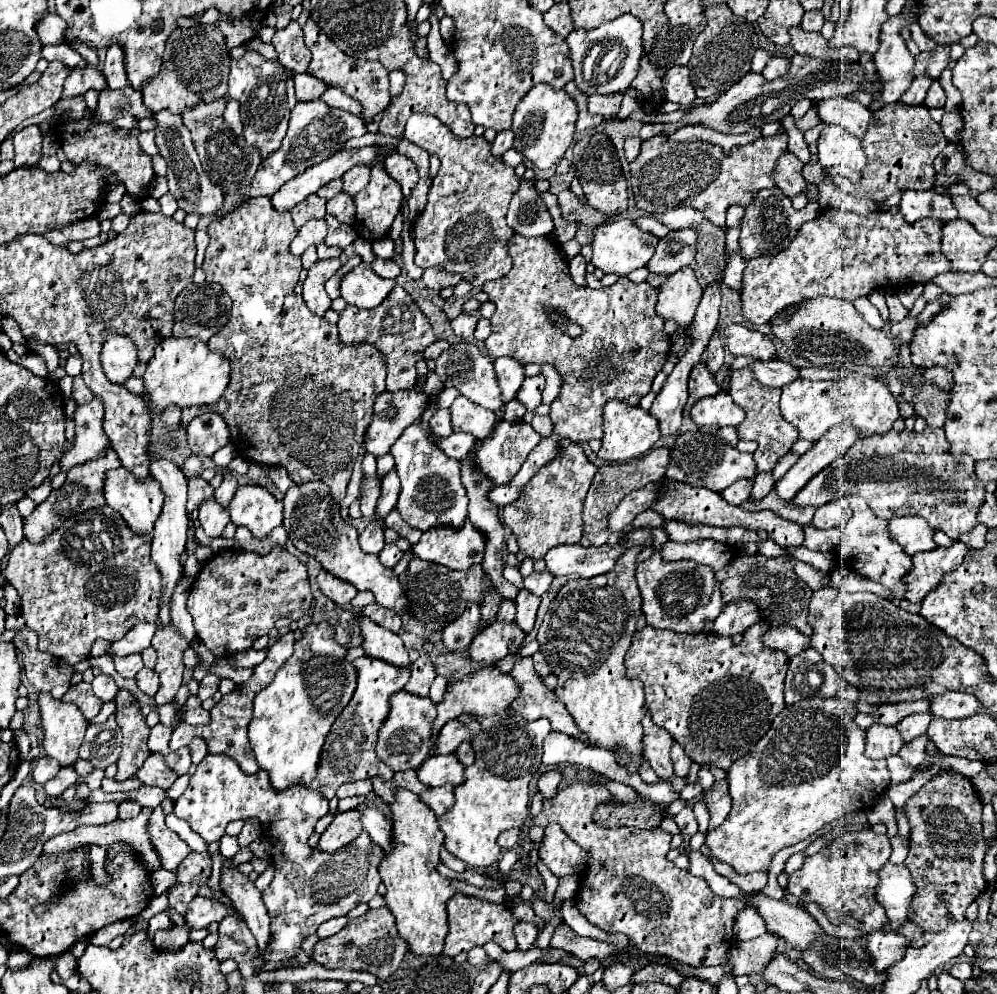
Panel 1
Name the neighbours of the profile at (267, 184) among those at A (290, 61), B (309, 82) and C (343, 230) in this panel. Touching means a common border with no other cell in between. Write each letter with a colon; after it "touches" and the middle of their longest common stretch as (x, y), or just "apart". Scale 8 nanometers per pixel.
A: apart
B: touches (309, 100)
C: apart

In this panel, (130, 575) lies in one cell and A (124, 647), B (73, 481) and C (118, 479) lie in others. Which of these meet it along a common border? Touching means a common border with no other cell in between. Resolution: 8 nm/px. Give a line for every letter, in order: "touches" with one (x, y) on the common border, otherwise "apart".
A: touches (131, 628)
B: touches (61, 524)
C: touches (126, 523)

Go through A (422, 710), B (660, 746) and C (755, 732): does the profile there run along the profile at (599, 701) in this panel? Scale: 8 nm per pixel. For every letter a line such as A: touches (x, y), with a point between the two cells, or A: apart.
A: apart
B: touches (641, 736)
C: touches (634, 679)

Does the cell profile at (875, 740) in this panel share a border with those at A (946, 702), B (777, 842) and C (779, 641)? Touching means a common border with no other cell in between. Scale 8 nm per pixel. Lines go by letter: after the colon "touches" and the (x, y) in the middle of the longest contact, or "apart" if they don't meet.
A: apart
B: touches (865, 754)
C: apart

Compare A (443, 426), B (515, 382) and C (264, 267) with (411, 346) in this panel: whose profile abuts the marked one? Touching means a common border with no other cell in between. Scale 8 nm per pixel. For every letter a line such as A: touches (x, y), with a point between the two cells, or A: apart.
A: apart
B: apart
C: touches (370, 344)

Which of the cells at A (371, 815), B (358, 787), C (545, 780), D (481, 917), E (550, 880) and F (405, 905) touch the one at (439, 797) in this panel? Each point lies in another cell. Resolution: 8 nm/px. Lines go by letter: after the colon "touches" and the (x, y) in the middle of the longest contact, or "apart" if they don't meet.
A: apart
B: apart
C: apart
D: apart
E: apart
F: touches (428, 805)

